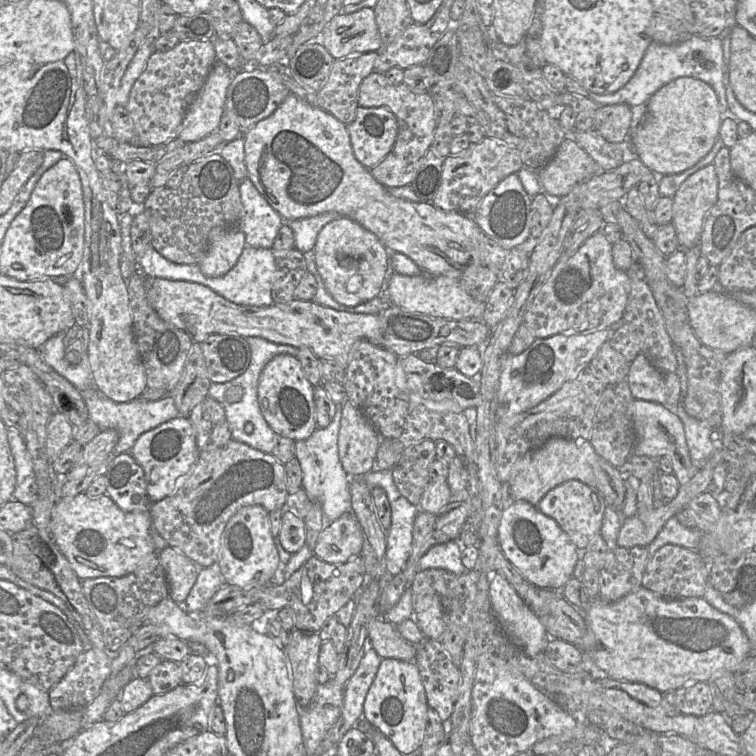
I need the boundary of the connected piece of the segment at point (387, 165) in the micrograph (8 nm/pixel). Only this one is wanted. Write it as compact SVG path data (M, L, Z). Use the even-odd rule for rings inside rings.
M382 73L367 76L358 89L358 105L364 108L386 107L396 117L398 133L389 154L371 169L374 179L386 188L410 185L418 162L430 148L436 128L434 98L428 93L414 93L405 84L392 85Z

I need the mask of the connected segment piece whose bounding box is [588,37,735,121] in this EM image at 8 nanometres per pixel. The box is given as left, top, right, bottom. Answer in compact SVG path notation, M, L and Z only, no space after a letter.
M720 37L691 38L673 45L652 42L635 75L623 88L612 94L590 93L588 97L600 106L627 104L631 108L641 108L658 90L680 77L693 77L709 84L717 94L722 121L735 118L728 109L724 84L724 54Z

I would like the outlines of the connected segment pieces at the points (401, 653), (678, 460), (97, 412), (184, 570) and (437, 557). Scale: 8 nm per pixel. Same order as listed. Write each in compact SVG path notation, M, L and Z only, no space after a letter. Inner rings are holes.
M376 616L368 626L371 646L381 658L415 661L416 645L407 641L392 623Z
M634 399L630 404L630 414L635 432L633 453L652 459L659 459L662 456L669 457L673 465L673 474L680 485L687 484L697 470L691 462L684 426L680 418L660 403L639 399Z
M95 386L82 391L81 394L88 409L88 419L97 424L101 431L115 429L118 432L119 440L112 451L115 457L123 452L130 452L139 436L143 433L179 416L174 399L171 396L156 401L148 401L138 397L129 402L116 403L108 399Z
M170 546L158 551L158 557L167 578L169 597L177 604L183 603L197 579L199 566Z
M449 541L431 547L420 559L417 573L427 569L444 569L456 575L464 574L467 569L461 560L462 547Z

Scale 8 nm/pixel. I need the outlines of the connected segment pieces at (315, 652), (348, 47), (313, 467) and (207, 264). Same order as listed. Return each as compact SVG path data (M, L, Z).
M290 631L285 653L289 661L292 691L299 707L310 703L318 686L316 671L322 642L318 632Z
M372 8L340 13L325 26L318 40L334 60L368 52L380 54L383 49Z
M336 404L336 413L326 428L316 428L307 439L295 441L295 457L302 470L302 489L312 502L318 503L327 521L334 521L351 511L349 484L351 478L344 470L338 452L338 435L342 416L342 404Z
M219 225L208 234L208 249L199 263L201 272L208 277L220 277L237 263L246 247L246 238L239 226Z

